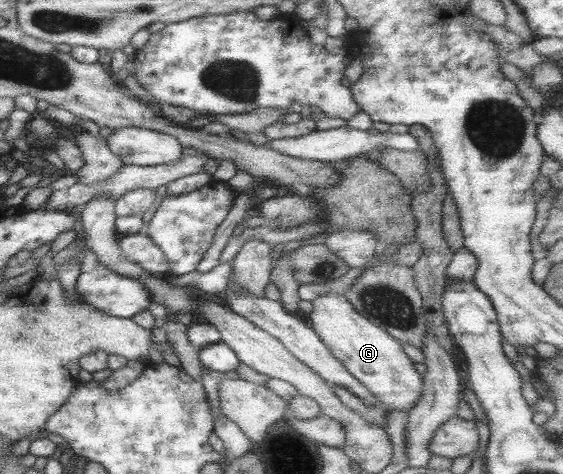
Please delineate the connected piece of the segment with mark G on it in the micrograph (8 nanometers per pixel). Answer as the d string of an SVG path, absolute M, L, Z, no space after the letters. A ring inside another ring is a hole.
M327 293L312 304L312 313L306 321L351 376L363 384L382 408L410 411L421 398L424 375L415 370L414 361L407 357L402 344L356 312L343 295Z

